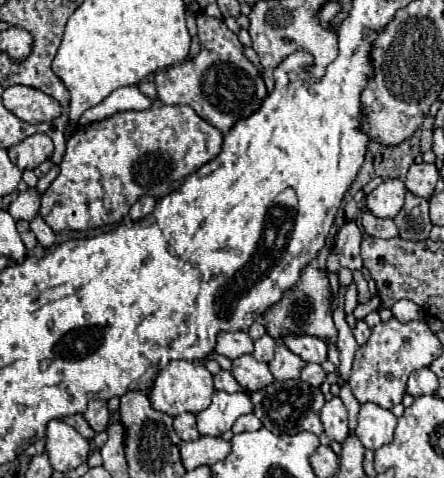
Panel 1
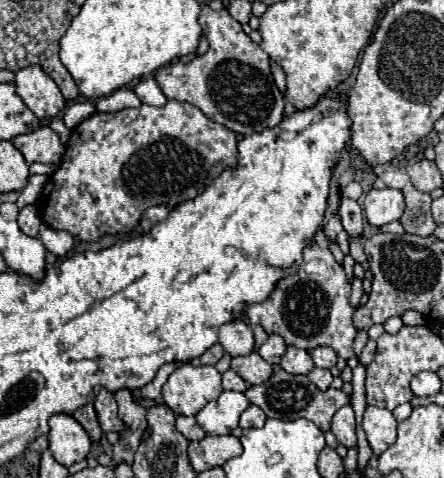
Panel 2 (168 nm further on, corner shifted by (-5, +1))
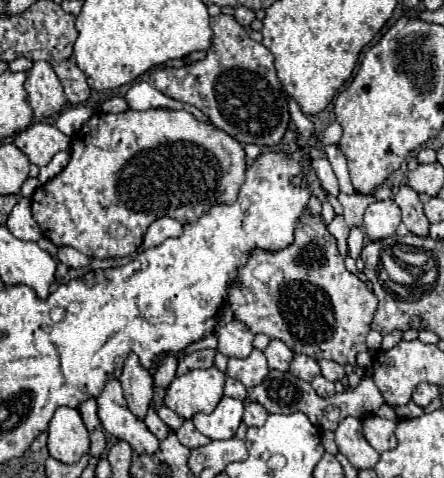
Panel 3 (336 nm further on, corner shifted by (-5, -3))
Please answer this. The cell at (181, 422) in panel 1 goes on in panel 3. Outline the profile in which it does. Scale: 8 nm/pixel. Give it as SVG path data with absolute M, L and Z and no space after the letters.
M186 420L186 422L182 424L182 428L176 432L176 436L178 436L178 440L180 440L184 446L188 446L188 448L198 448L198 446L204 446L204 444L210 442L204 434L200 434L200 432L194 428L194 424L192 424L190 420Z

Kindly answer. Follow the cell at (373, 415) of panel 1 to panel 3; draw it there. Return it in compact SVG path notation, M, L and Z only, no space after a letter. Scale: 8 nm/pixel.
M368 416L362 422L364 438L378 452L386 452L386 450L392 450L396 446L394 428L396 428L396 422L380 418L380 416Z

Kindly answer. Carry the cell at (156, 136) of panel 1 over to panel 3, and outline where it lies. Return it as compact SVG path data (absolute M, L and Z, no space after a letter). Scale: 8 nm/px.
M152 108L146 112L136 112L136 110L126 110L120 114L104 114L98 112L94 114L82 128L80 132L76 132L72 136L72 154L70 154L70 162L68 166L52 180L48 180L46 184L42 184L34 194L32 194L32 216L36 220L36 224L40 226L44 238L48 238L54 246L72 246L78 252L90 256L90 258L122 258L122 256L130 256L134 254L140 244L142 244L142 236L146 234L148 226L162 218L162 216L170 216L174 220L180 220L182 224L192 224L196 222L202 214L206 214L214 204L234 204L240 186L244 184L244 172L246 172L246 152L244 146L240 142L236 142L232 136L228 136L226 132L222 132L220 128L212 126L210 122L200 122L196 120L190 112L186 110L164 110L164 108Z

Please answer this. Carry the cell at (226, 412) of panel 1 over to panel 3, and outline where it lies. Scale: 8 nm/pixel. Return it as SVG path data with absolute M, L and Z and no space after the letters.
M224 396L212 414L194 414L192 424L210 440L232 438L242 422L244 402Z

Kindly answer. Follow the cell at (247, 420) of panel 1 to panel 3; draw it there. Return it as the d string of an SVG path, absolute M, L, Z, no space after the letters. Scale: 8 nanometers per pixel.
M248 402L246 404L246 410L244 410L246 426L260 426L260 424L266 422L266 418L268 418L268 412L262 404L258 404L258 402Z

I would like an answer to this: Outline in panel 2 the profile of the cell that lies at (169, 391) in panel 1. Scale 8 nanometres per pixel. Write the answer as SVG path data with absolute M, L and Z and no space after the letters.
M186 362L176 368L162 386L164 404L168 404L174 414L194 416L208 402L218 400L222 394L220 378L214 366L194 366Z

